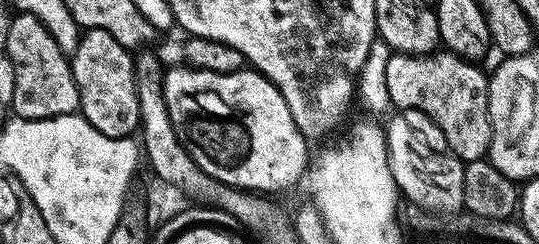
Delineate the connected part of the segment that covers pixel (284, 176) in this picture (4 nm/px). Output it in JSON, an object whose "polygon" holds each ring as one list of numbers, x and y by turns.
{"polygon":[[180,64,165,72,165,104,171,116,171,124,183,148,215,180,236,186,239,190,267,192,263,190,285,190,304,179,311,162,307,139,299,132,287,108,287,100,275,88,275,84,252,68,242,68,230,74,216,74,206,70,194,70,188,64]]}

